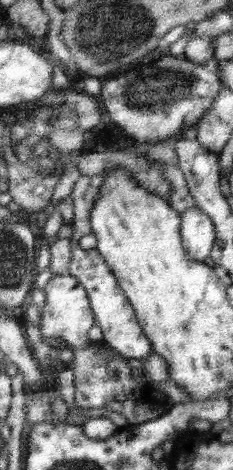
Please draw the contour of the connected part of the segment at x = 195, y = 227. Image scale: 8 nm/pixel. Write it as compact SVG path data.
M195 206L181 213L180 237L186 254L197 262L210 257L216 238L214 222Z

